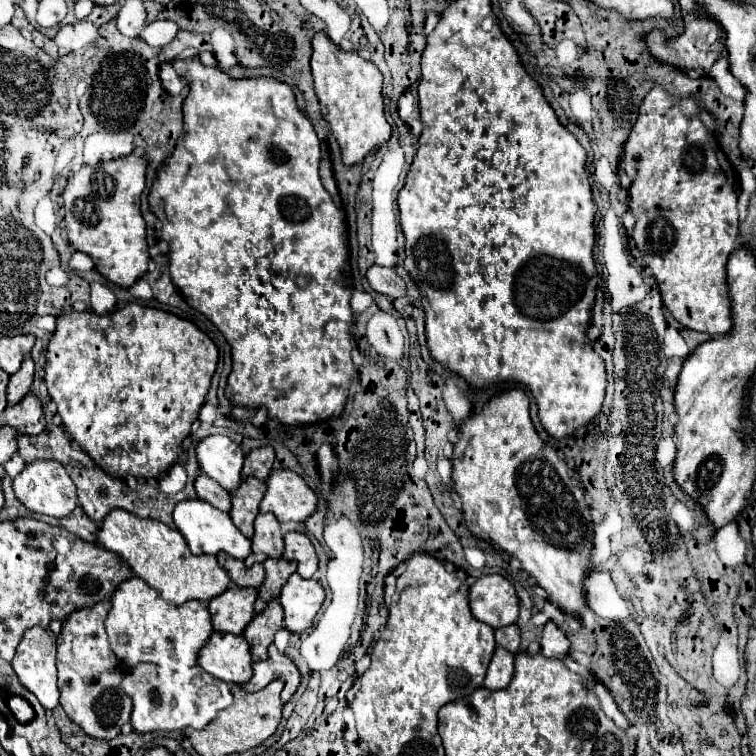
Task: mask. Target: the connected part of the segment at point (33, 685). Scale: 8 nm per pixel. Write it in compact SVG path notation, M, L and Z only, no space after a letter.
M33 627L29 631L25 631L17 653L11 661L19 681L39 699L39 703L43 705L45 711L53 711L59 707L59 689L57 689L57 667L55 667L55 641L57 637L53 635L53 631L43 629L43 627Z

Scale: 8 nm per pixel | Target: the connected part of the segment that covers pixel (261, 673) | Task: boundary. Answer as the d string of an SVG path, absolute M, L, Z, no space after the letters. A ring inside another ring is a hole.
M269 645L269 657L265 661L253 663L253 677L247 683L243 683L241 689L253 693L253 691L263 689L273 679L281 679L285 683L283 693L281 693L283 703L287 703L291 699L291 695L297 691L299 681L301 681L299 671L293 665L293 661L289 657L285 657L283 653L279 653L275 645Z

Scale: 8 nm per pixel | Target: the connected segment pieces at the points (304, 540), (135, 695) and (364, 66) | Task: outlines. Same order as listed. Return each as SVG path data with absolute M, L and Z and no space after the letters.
M289 531L285 533L285 551L291 551L297 561L297 573L303 579L311 579L317 571L317 553L305 533Z
M141 661L141 663L137 663L137 667L127 668L129 671L125 673L121 687L123 687L125 695L129 695L133 701L131 723L149 723L149 733L153 733L153 731L177 731L177 729L185 729L189 725L193 729L205 729L221 709L225 709L233 703L231 685L225 681L213 679L211 675L207 675L199 667L177 667L175 669L175 667L163 667L163 665Z
M323 31L313 37L311 47L315 93L321 103L321 113L331 123L331 131L341 145L343 163L363 163L367 153L371 149L379 149L379 145L387 143L391 135L391 125L387 123L383 111L383 75L371 61L365 61L357 51L341 49Z

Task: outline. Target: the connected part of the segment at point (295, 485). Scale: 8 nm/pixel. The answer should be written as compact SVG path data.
M277 469L267 479L267 491L259 505L261 513L273 513L279 523L305 521L317 507L317 495L289 469Z

